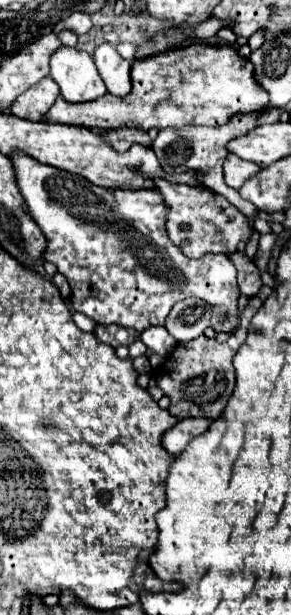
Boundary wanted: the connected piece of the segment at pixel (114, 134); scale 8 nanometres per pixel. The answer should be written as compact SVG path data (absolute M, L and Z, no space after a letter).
M114 129L114 131L106 131L106 141L110 141L118 151L126 151L132 143L142 143L142 145L150 145L152 143L148 133L142 131L142 129Z

